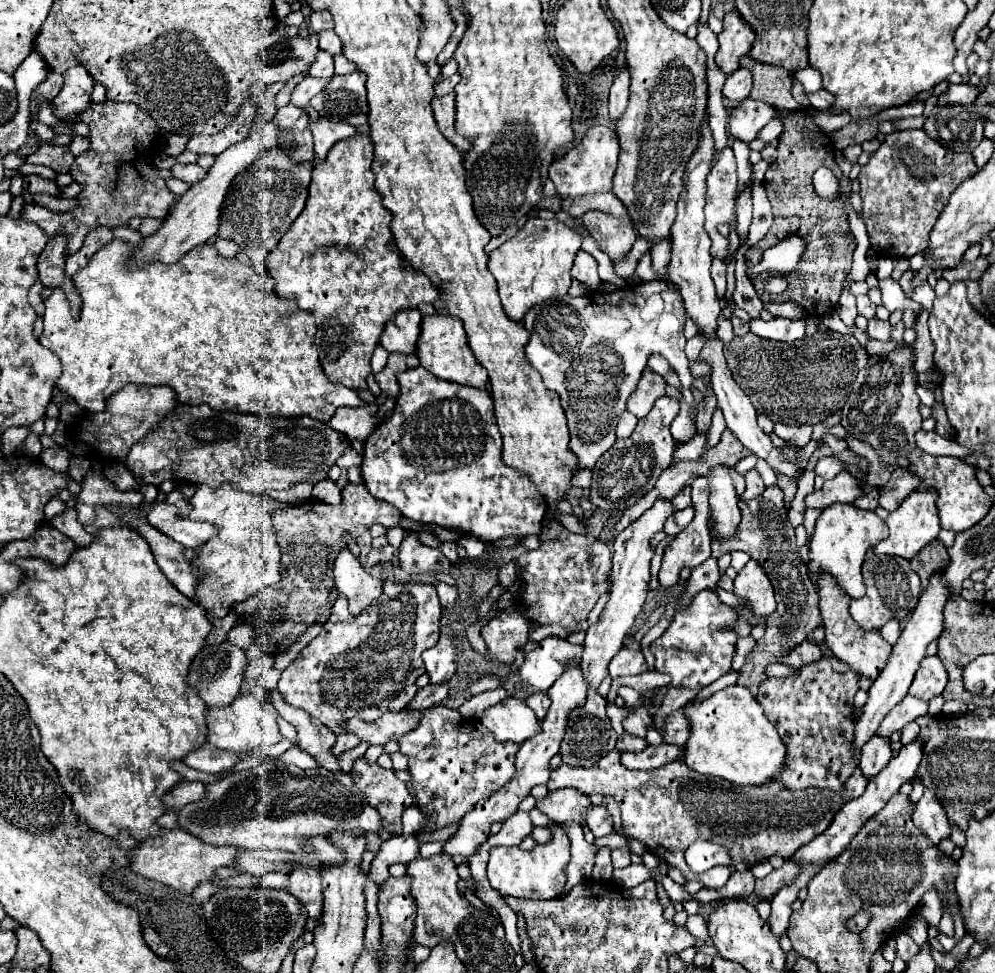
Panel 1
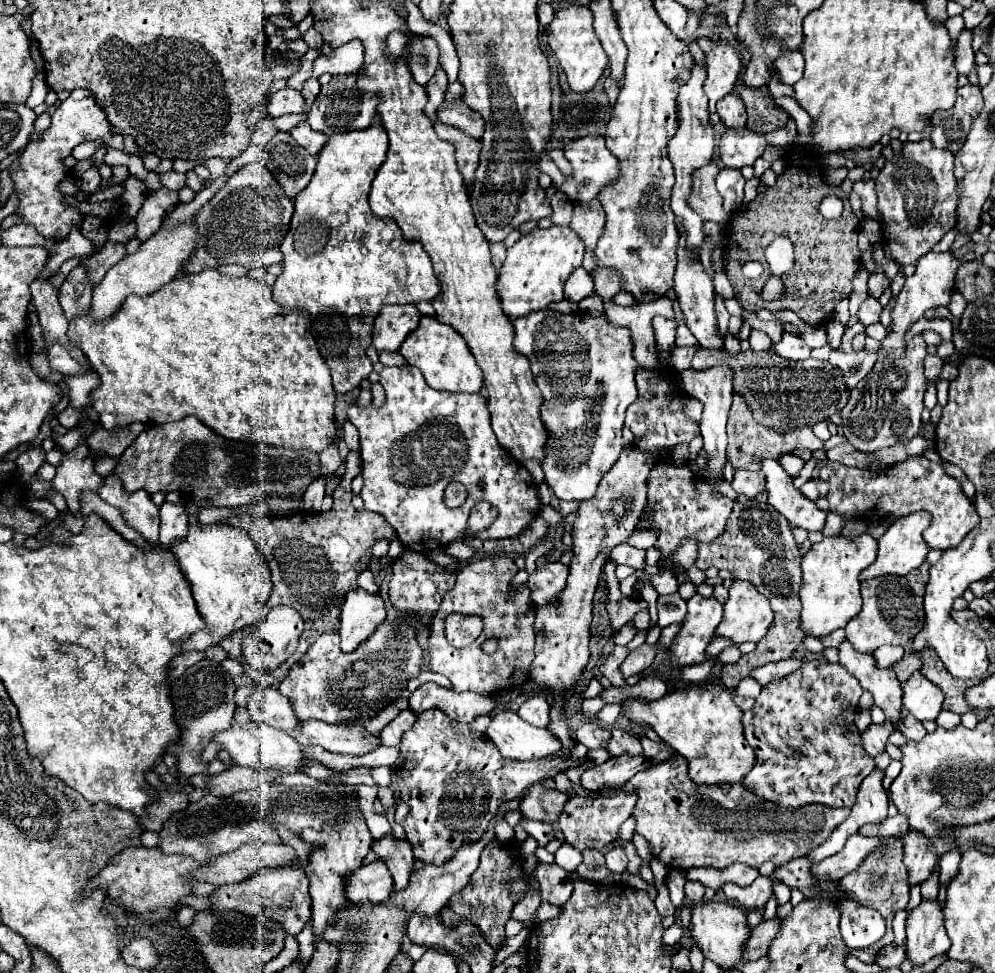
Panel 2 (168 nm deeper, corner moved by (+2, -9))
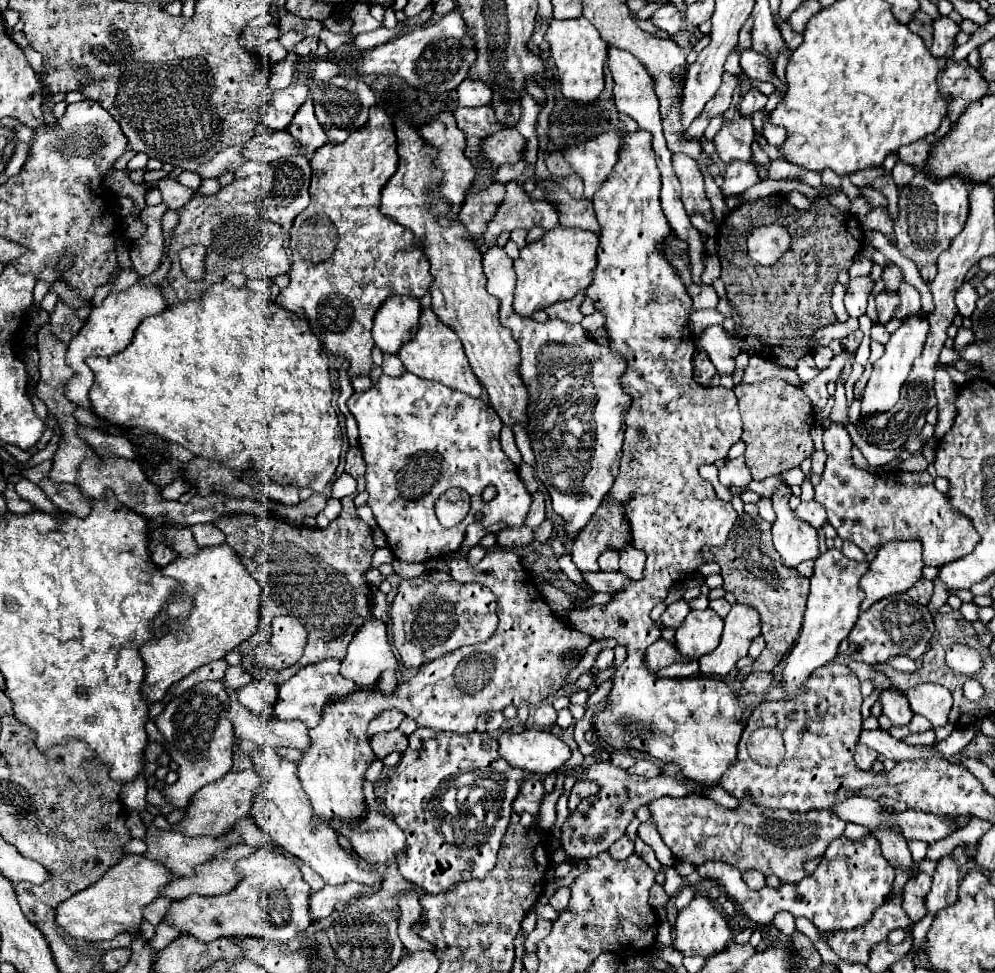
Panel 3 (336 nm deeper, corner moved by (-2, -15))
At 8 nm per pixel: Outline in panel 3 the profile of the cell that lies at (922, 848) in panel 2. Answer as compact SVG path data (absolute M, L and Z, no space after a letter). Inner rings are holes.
M918 872L918 876L906 882L904 886L902 908L908 914L912 924L920 922L928 914L926 912L926 892L930 892L930 884L932 884L932 878L924 872Z

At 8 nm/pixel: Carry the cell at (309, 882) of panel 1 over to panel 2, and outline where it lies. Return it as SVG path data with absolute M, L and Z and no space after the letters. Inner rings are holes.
M262 868L252 878L220 886L212 896L214 910L240 910L244 914L276 920L284 926L288 934L298 934L310 920L310 896L308 896L308 878L300 868Z

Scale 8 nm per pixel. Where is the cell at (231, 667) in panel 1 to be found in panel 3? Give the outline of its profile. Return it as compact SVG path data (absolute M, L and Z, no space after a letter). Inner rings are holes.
M200 682L180 698L172 698L154 720L164 736L170 758L178 764L178 780L162 788L164 798L174 808L186 808L192 796L206 784L222 778L232 768L234 728L226 718L228 694L222 682Z

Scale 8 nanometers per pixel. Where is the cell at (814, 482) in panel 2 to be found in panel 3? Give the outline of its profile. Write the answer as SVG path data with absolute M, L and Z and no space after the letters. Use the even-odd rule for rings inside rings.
M814 500L810 502L802 502L796 510L794 510L794 516L798 516L798 520L814 526L814 528L820 528L824 522L826 522L826 510L816 504Z

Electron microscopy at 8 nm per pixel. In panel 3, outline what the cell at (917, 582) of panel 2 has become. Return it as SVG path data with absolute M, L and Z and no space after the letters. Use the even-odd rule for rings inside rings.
M920 578L920 580L918 580L918 582L908 590L908 596L910 596L914 602L918 602L918 604L928 606L930 596L932 596L932 582Z

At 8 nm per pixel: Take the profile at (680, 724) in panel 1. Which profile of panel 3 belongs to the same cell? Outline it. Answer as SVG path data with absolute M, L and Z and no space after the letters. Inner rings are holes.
M636 760L636 764L632 768L628 768L628 772L644 776L644 778L654 778L660 774L660 768L652 760Z

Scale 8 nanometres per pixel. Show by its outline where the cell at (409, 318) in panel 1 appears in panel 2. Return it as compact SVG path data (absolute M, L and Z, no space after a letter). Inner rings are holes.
M384 306L374 324L372 346L378 352L398 352L410 332L418 328L420 312L416 306Z

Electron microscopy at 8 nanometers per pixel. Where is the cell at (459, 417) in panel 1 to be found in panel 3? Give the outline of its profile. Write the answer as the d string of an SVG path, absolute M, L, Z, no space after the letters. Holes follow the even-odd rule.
M406 372L398 378L382 374L378 382L370 386L370 390L354 392L348 398L348 408L356 416L360 428L360 448L368 466L368 506L372 508L380 530L386 534L392 554L400 562L428 562L432 558L456 552L462 546L466 526L476 518L476 512L482 512L484 526L490 526L494 522L508 522L512 528L518 528L524 524L532 496L518 478L516 466L500 448L502 420L498 420L498 414L484 400L466 396L464 392L450 390L444 384ZM490 484L496 486L498 494L494 500L484 502L482 490ZM452 486L458 486L470 494L471 508L468 516L458 526L444 528L434 514L434 502Z

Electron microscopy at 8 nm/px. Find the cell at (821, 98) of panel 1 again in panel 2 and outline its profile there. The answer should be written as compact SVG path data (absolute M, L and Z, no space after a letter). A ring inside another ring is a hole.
M776 74L776 78L772 78L770 80L770 84L768 84L768 88L770 88L770 92L776 96L776 98L782 98L782 96L790 96L792 98L792 86L786 86L786 84L782 84L780 82L780 78L778 78L778 74Z

